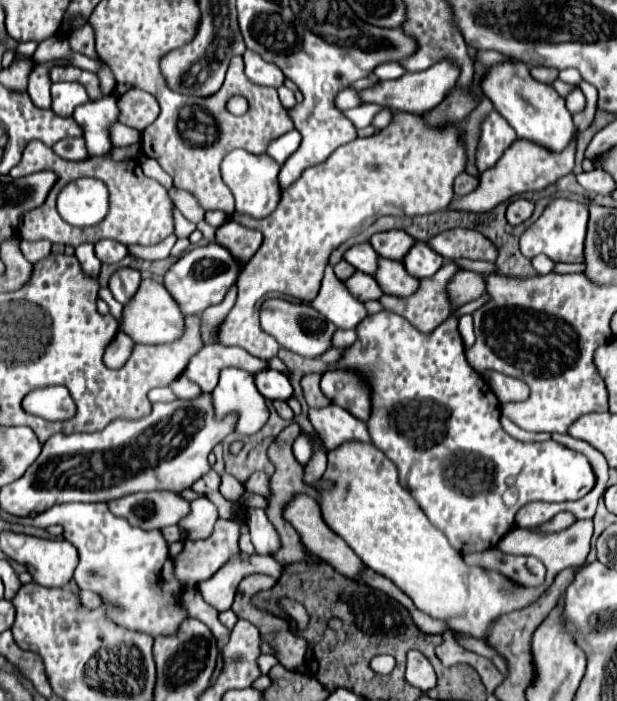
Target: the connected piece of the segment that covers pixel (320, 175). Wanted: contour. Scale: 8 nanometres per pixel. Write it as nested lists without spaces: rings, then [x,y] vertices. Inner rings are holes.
[[[394,112],[392,122],[386,128],[378,130],[368,138],[356,138],[350,144],[340,146],[336,152],[332,152],[332,156],[326,162],[306,168],[300,174],[300,178],[286,188],[278,208],[268,218],[254,220],[250,216],[234,212],[232,220],[236,220],[246,228],[260,230],[264,234],[264,240],[238,278],[238,300],[230,310],[228,318],[224,320],[224,324],[220,326],[218,342],[228,346],[240,346],[258,358],[276,356],[280,346],[276,344],[276,340],[272,340],[262,332],[258,322],[262,296],[278,292],[284,296],[300,298],[304,302],[312,302],[316,298],[316,292],[320,290],[320,280],[324,276],[328,256],[338,244],[342,244],[352,236],[358,236],[378,216],[386,216],[386,214],[418,216],[418,214],[444,210],[454,200],[452,184],[454,178],[460,172],[464,172],[464,168],[466,168],[466,146],[462,142],[460,128],[456,126],[434,128],[424,120],[424,114]]]

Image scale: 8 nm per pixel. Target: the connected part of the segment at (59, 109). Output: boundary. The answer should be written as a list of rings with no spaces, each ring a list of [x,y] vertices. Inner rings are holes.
[[[60,82],[52,84],[52,106],[50,110],[58,116],[72,116],[74,108],[88,102],[88,94],[82,84]]]

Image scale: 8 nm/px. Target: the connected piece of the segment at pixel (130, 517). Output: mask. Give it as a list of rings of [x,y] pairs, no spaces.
[[[136,492],[110,500],[108,508],[114,516],[126,518],[132,526],[154,530],[178,524],[178,520],[188,514],[190,504],[176,492]]]

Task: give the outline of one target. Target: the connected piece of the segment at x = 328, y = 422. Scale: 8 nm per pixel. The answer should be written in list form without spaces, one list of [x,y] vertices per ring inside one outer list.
[[[324,406],[324,408],[310,408],[308,420],[312,422],[314,430],[320,434],[324,446],[328,450],[334,450],[342,442],[348,440],[360,440],[370,442],[370,434],[366,428],[366,422],[356,420],[352,414],[344,412],[340,406]]]

